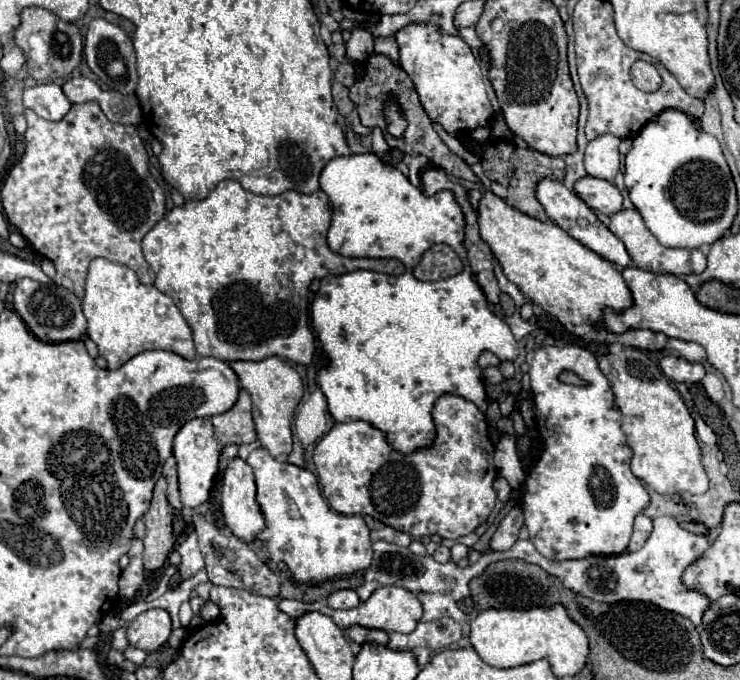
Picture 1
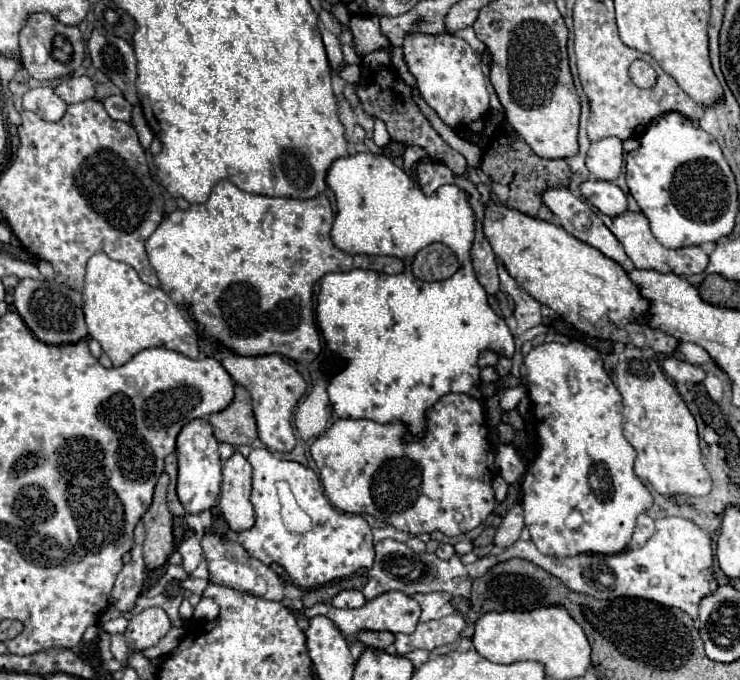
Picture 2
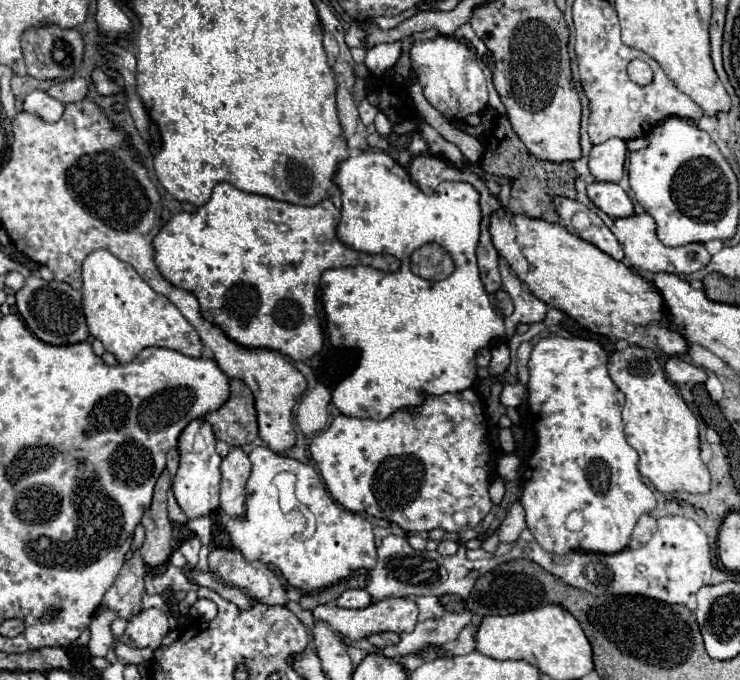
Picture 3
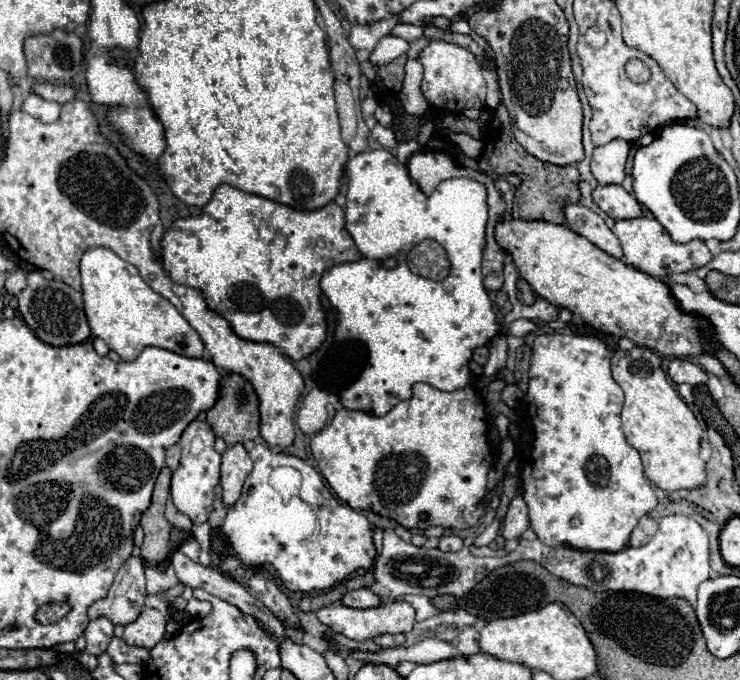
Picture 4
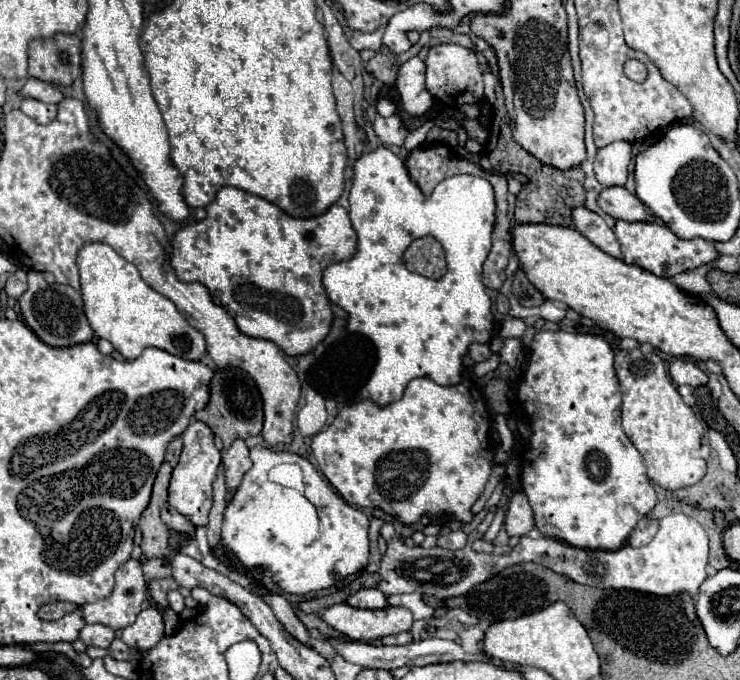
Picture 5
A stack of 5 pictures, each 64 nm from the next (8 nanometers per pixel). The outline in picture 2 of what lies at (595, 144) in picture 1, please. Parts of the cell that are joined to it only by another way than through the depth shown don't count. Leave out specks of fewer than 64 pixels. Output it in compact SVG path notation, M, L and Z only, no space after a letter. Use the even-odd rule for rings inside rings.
M602 138L590 144L586 166L596 180L616 180L622 168L622 140Z

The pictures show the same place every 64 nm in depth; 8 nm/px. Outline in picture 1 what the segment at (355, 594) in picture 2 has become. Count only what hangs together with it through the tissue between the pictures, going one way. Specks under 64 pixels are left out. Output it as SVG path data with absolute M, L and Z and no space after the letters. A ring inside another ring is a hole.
M336 590L328 596L328 606L336 608L336 610L344 610L344 608L356 608L360 604L358 596L354 590Z

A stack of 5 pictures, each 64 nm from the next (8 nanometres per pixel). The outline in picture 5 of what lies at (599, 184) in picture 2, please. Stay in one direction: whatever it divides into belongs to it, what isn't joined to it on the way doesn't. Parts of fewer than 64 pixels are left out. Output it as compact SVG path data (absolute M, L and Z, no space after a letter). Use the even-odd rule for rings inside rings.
M624 186L604 188L598 196L598 206L616 220L628 220L628 222L654 220L654 216L646 210L646 206Z

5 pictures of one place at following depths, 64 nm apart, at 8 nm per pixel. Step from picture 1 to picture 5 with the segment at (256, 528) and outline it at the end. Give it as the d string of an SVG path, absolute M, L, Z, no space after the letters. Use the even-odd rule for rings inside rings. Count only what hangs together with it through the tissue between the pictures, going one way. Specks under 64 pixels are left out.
M234 440L234 444L222 452L222 464L224 464L224 476L226 476L226 488L228 498L236 494L236 488L240 486L244 474L252 468L252 460L248 456L248 448L244 440Z

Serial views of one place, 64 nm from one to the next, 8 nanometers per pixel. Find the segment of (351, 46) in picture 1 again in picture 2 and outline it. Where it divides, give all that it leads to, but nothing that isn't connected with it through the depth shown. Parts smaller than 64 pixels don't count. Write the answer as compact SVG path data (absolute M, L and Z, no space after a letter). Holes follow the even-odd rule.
M354 16L350 20L350 32L354 36L354 50L358 56L366 56L368 52L380 50L388 46L388 38L380 34L380 24L376 16Z

